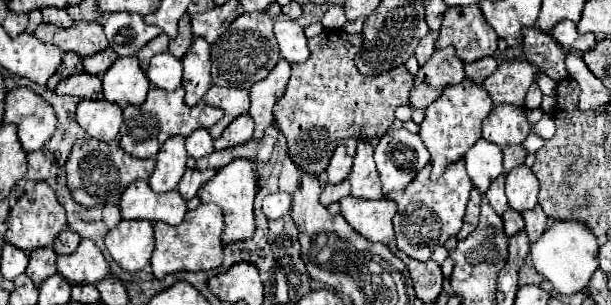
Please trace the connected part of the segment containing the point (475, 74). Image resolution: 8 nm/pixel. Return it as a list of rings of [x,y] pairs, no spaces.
[[[483,57],[481,61],[465,65],[465,77],[477,85],[481,85],[493,71],[497,69],[497,61],[493,57]]]

